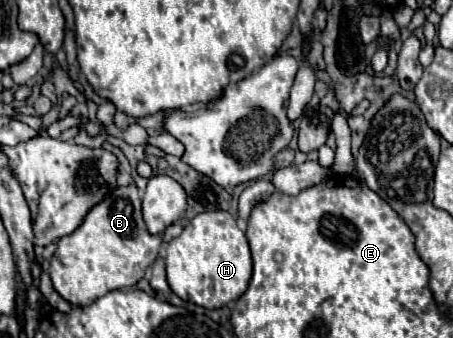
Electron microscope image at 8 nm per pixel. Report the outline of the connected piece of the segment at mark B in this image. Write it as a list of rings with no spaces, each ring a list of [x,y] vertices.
[[[135,185],[127,187],[115,187],[101,203],[91,207],[83,219],[83,223],[71,233],[57,241],[57,251],[53,253],[49,261],[49,277],[53,281],[55,291],[67,299],[73,305],[89,305],[97,297],[113,291],[113,289],[125,289],[135,285],[145,269],[155,261],[157,251],[161,247],[161,235],[151,235],[145,229],[145,221],[141,217],[141,199],[137,195]]]

